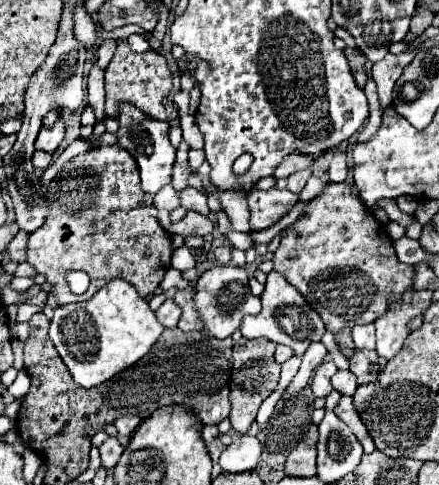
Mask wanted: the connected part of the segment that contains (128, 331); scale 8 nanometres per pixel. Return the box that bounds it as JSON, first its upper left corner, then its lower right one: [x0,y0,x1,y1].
[50,279,164,389]

